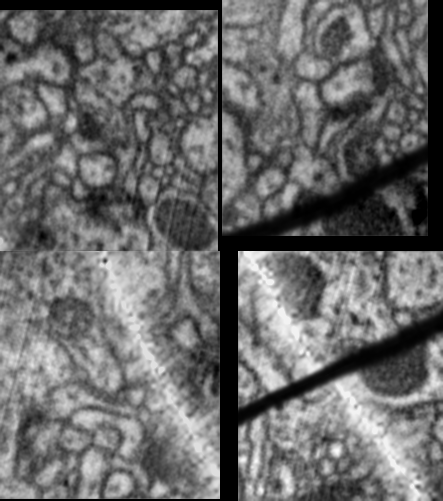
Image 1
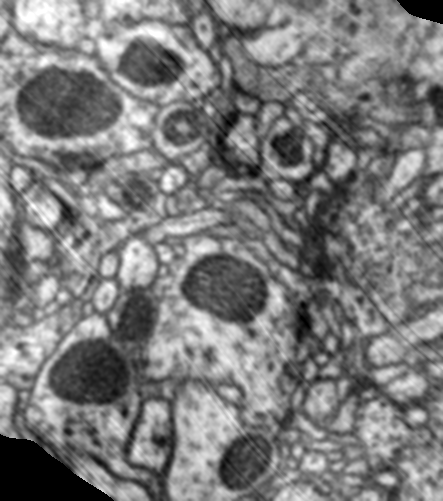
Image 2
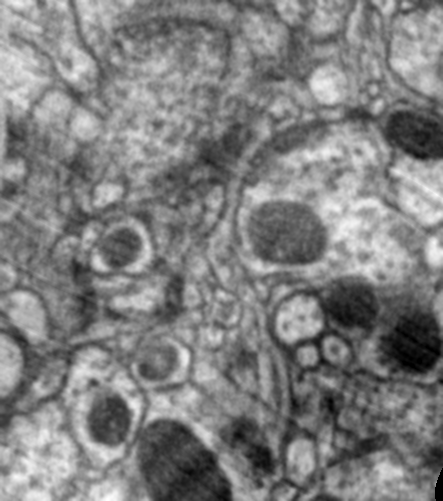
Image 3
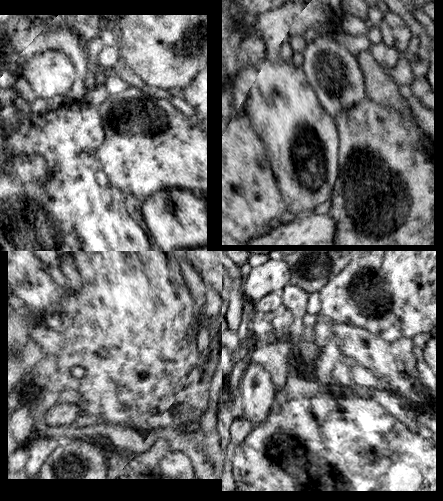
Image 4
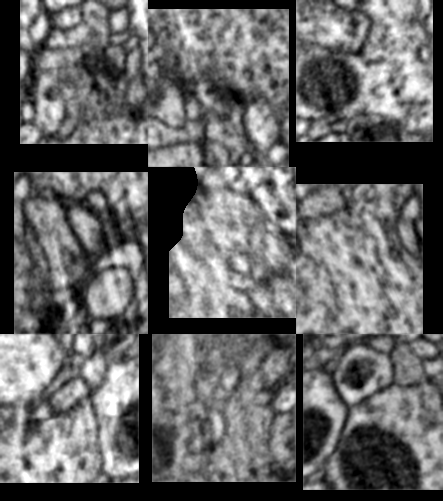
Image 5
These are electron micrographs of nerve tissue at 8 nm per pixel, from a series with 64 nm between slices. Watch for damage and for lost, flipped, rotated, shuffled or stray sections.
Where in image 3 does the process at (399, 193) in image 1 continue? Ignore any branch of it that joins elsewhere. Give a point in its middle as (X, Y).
(197, 473)

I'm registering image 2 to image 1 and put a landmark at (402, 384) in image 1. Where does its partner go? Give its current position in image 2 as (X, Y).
(57, 372)

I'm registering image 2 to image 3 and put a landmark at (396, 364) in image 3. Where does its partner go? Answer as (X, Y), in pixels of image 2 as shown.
(70, 357)

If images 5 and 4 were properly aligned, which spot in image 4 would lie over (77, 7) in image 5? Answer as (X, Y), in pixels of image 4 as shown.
(278, 291)

